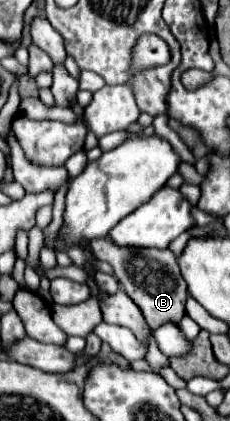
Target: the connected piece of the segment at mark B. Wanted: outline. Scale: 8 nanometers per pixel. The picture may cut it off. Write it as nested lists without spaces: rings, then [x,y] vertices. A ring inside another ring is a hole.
[[[109,237],[93,239],[91,249],[93,249],[93,255],[97,259],[107,261],[113,267],[125,293],[141,309],[141,313],[145,315],[145,321],[151,329],[157,329],[163,323],[179,323],[181,321],[181,317],[185,315],[187,283],[181,277],[177,259],[169,249],[165,249],[165,251],[157,251],[157,249],[141,251],[139,247],[117,247]]]

